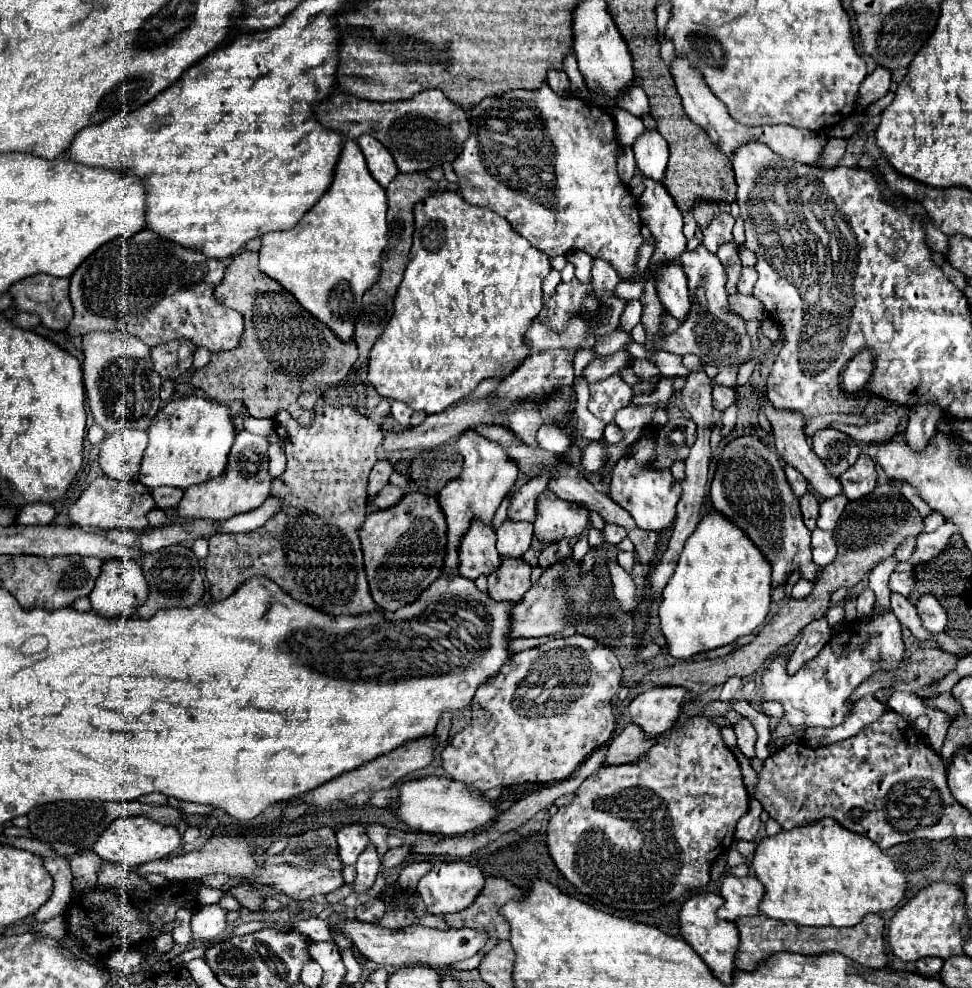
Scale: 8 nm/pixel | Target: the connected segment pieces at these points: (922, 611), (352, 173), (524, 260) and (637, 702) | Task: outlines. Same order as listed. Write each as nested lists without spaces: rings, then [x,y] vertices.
[[[924,594],[918,598],[918,602],[914,604],[916,610],[918,610],[918,616],[922,620],[922,626],[932,632],[932,634],[938,634],[944,630],[946,622],[948,622],[948,616],[946,616],[946,610],[940,606],[940,602],[932,596],[932,594]]]
[[[346,140],[340,158],[334,168],[334,182],[330,190],[302,216],[302,220],[284,232],[262,234],[260,246],[260,270],[280,282],[308,312],[312,312],[320,322],[334,330],[334,334],[348,342],[354,336],[354,318],[362,304],[362,294],[378,280],[380,274],[380,254],[388,244],[386,232],[386,190],[368,174],[364,166],[364,154],[354,140]]]
[[[446,190],[442,194],[428,196],[426,200],[418,202],[414,206],[414,246],[410,250],[410,260],[404,272],[404,280],[400,284],[400,290],[396,292],[396,302],[394,302],[394,314],[384,330],[384,334],[376,340],[376,346],[370,350],[370,368],[368,368],[368,380],[370,384],[378,390],[380,396],[392,398],[406,402],[412,410],[424,410],[428,414],[442,412],[450,404],[466,398],[484,378],[492,376],[506,376],[510,374],[526,356],[528,350],[524,348],[524,334],[530,326],[530,322],[540,314],[542,310],[542,282],[550,274],[550,258],[542,252],[536,250],[526,238],[520,238],[514,230],[510,230],[510,222],[504,220],[502,216],[494,214],[488,208],[478,208],[468,202],[458,192]]]
[[[654,686],[630,702],[632,722],[648,736],[666,732],[678,718],[688,690],[680,686]]]

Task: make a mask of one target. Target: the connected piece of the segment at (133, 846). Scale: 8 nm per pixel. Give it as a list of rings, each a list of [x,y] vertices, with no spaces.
[[[134,816],[134,818],[120,818],[114,820],[108,830],[104,830],[104,834],[98,838],[98,842],[94,844],[94,852],[108,860],[108,862],[118,862],[124,864],[128,868],[150,862],[150,860],[162,860],[168,858],[170,852],[174,852],[182,842],[182,836],[178,832],[178,828],[174,826],[164,826],[160,822],[152,822],[144,816]]]

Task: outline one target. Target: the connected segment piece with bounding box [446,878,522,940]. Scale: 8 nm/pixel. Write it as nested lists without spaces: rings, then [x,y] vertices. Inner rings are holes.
[[[486,878],[484,890],[476,896],[466,910],[446,914],[452,928],[472,928],[484,932],[490,940],[508,940],[510,928],[500,916],[500,908],[514,898],[520,898],[522,890],[504,878]]]

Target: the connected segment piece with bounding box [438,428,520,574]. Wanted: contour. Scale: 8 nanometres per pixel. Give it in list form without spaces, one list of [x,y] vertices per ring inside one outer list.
[[[472,428],[464,430],[456,438],[456,448],[464,456],[464,470],[460,478],[448,482],[438,494],[438,502],[448,522],[448,554],[446,554],[444,570],[450,570],[452,574],[456,572],[454,568],[458,566],[458,544],[462,534],[468,530],[470,520],[480,518],[482,522],[490,524],[502,498],[514,488],[520,474],[516,462],[512,462],[512,458],[504,454],[504,446],[500,446],[498,442],[488,442],[488,438],[484,438]]]

